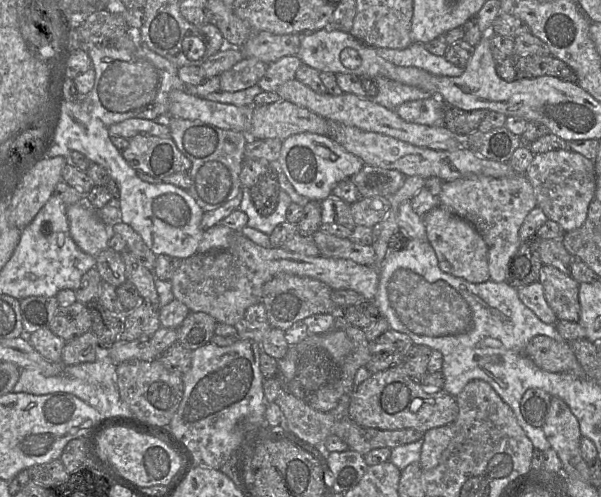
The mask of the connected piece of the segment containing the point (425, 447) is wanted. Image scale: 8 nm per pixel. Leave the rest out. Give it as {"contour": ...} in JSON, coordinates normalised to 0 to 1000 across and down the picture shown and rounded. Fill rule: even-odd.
{"contour":[[[755,849],[714,863],[705,871],[697,926],[697,934],[704,946],[717,946],[732,932],[735,913],[745,899],[755,875]]]}

